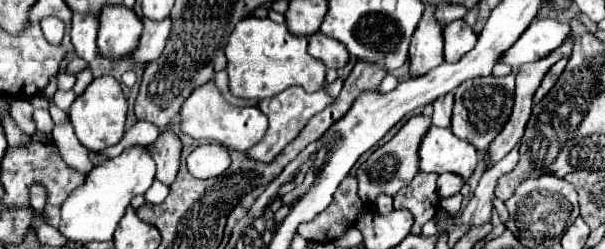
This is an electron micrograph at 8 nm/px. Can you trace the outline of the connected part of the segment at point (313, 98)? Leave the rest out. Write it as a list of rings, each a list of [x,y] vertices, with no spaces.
[[[323,85],[319,91],[315,91],[315,93],[305,93],[305,89],[291,87],[291,89],[285,89],[283,93],[271,97],[271,99],[263,99],[263,101],[259,103],[259,109],[269,117],[269,129],[267,129],[265,137],[247,151],[247,155],[249,155],[251,159],[263,161],[263,163],[273,161],[273,159],[283,151],[283,147],[285,147],[287,143],[291,143],[291,141],[301,133],[301,129],[307,125],[307,121],[309,121],[315,113],[319,113],[319,111],[323,111],[327,105],[331,105],[331,101],[335,101],[335,99],[325,91],[325,85]]]

